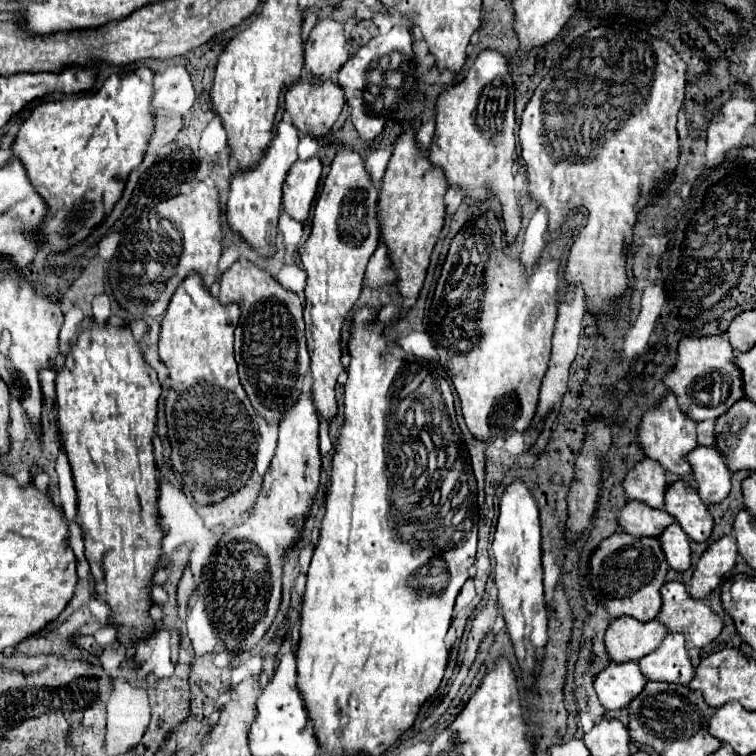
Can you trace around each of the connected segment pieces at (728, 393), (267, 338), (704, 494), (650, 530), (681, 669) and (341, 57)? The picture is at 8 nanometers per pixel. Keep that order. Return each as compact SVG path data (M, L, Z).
M726 336L682 338L678 344L678 362L664 384L676 394L680 408L696 422L718 418L746 396L742 372L734 362L734 348Z
M234 262L220 282L220 302L238 302L240 324L236 328L236 362L242 386L254 408L268 420L280 418L294 406L310 366L310 356L304 336L304 306L296 292L286 290L272 274L252 262Z
M698 446L694 448L686 460L692 466L692 474L696 480L696 490L706 504L722 502L732 488L732 472L722 462L722 454L716 448Z
M632 500L620 512L618 522L624 532L640 538L640 536L660 536L668 528L668 524L676 520L664 510L654 510L638 500Z
M668 634L666 640L654 652L638 660L638 664L648 680L688 684L694 678L694 666L682 634Z
M324 18L318 20L312 28L304 60L306 60L306 74L310 78L326 80L332 76L334 70L340 70L342 64L348 60L348 38L344 34L344 24Z

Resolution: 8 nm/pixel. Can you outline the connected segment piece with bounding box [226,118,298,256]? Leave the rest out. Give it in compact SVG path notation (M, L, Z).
M288 118L280 120L278 132L276 132L274 140L270 142L270 146L264 150L262 160L258 164L254 164L254 168L238 170L234 180L232 180L230 198L228 198L228 210L226 210L228 224L254 250L258 250L264 256L270 256L276 250L274 240L276 240L276 228L278 228L278 216L280 216L282 184L284 184L284 178L286 178L290 166L298 160L296 146L298 146L298 130L296 130L296 126Z

